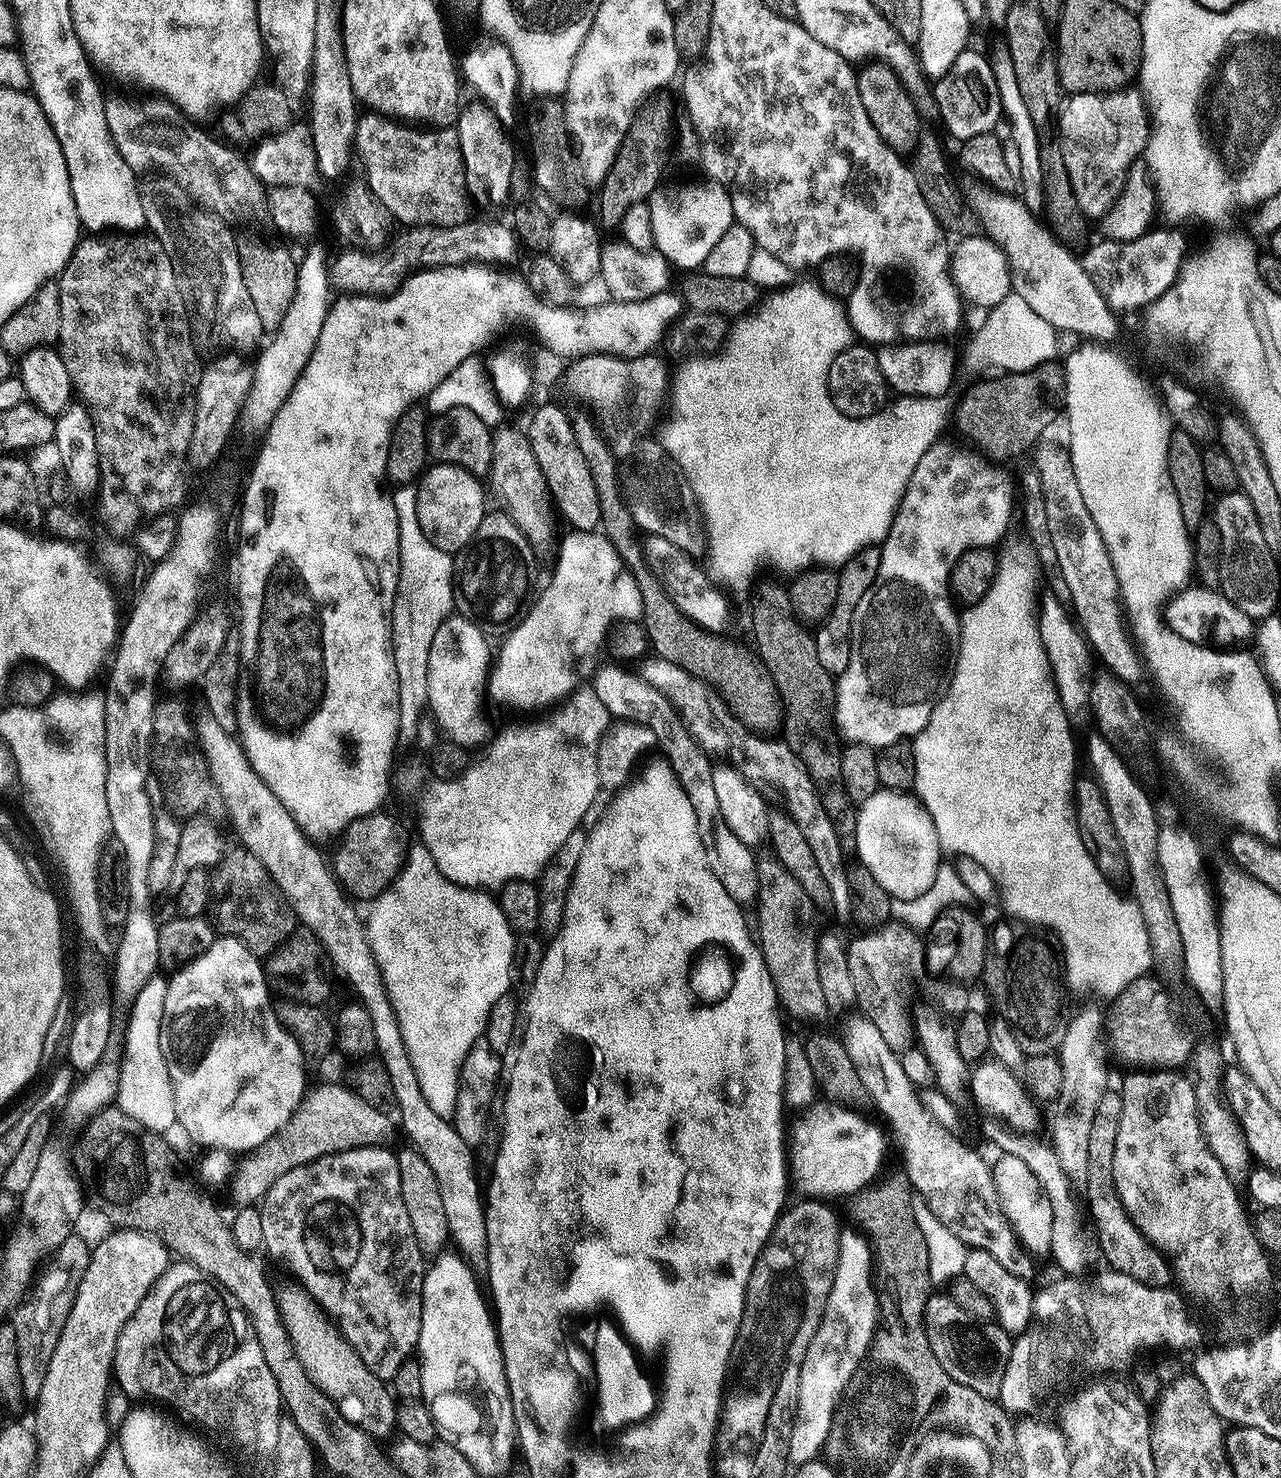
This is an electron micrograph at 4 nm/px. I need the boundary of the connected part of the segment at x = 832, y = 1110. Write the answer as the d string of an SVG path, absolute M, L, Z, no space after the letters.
M813 1102L793 1124L791 1121L786 1155L790 1184L795 1191L797 1188L808 1198L847 1197L877 1179L876 1171L884 1160L884 1136L854 1111L841 1103Z

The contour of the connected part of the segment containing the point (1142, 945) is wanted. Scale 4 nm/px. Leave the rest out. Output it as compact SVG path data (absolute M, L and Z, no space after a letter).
M1023 543L1021 544L1012 544L1004 553L1002 551L999 553L996 561L996 577L990 590L986 590L986 594L977 604L967 605L963 609L960 617L960 648L956 652L956 667L952 669L952 678L948 682L948 687L944 689L943 696L934 706L926 726L910 744L916 775L914 795L934 822L941 853L948 855L949 852L952 856L965 856L966 859L973 860L978 867L984 868L985 874L996 883L996 888L1000 891L1000 900L1004 903L1005 910L1012 915L1009 917L1025 924L1046 928L1055 937L1062 949L1062 968L1066 973L1067 983L1071 987L1073 984L1080 990L1094 992L1098 996L1115 998L1122 994L1126 986L1130 986L1130 982L1134 982L1139 976L1147 976L1153 971L1154 953L1135 899L1123 900L1116 893L1116 888L1112 885L1115 883L1104 876L1102 870L1098 870L1096 860L1092 856L1092 849L1076 825L1076 809L1072 799L1072 785L1078 774L1076 773L1076 744L1072 741L1072 732L1068 729L1070 724L1065 717L1064 708L1060 705L1052 681L1052 671L1048 669L1048 660L1044 656L1038 623L1038 596L1035 596L1037 569L1034 567L1034 556Z

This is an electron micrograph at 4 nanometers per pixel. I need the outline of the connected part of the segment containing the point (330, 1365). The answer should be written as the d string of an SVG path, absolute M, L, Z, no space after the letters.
M288 1292L284 1297L279 1297L278 1303L283 1324L293 1342L293 1350L312 1382L336 1402L343 1402L342 1400L348 1400L351 1396L361 1400L364 1403L362 1427L373 1437L395 1433L398 1404L393 1393L384 1389L387 1388L385 1383L363 1364L354 1348L341 1337L340 1329L331 1319L326 1318L308 1292Z

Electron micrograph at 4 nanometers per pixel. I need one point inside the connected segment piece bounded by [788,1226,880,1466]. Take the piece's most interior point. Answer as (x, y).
(841, 1342)

